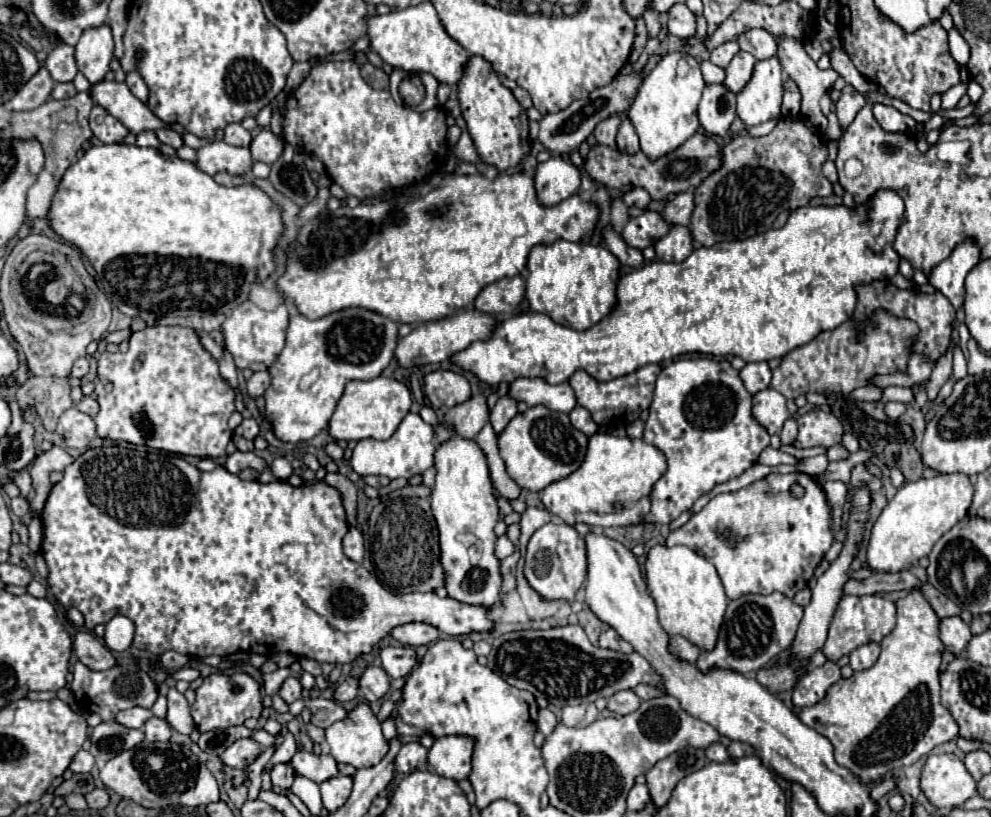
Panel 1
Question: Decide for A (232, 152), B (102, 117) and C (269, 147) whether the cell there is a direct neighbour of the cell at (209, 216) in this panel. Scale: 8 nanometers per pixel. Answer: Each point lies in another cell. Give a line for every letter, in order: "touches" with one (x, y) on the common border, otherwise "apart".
A: touches (202, 170)
B: touches (109, 143)
C: apart

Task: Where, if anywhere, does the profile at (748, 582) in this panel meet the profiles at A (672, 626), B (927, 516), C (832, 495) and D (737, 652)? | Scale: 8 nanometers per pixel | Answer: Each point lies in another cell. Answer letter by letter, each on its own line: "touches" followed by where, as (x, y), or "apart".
A: touches (705, 558)
B: apart
C: touches (830, 509)
D: touches (762, 594)

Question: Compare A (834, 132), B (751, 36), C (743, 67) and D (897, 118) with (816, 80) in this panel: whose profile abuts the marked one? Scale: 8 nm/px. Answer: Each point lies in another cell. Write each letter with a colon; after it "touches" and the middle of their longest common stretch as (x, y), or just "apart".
A: touches (827, 124)
B: touches (777, 49)
C: apart
D: apart

